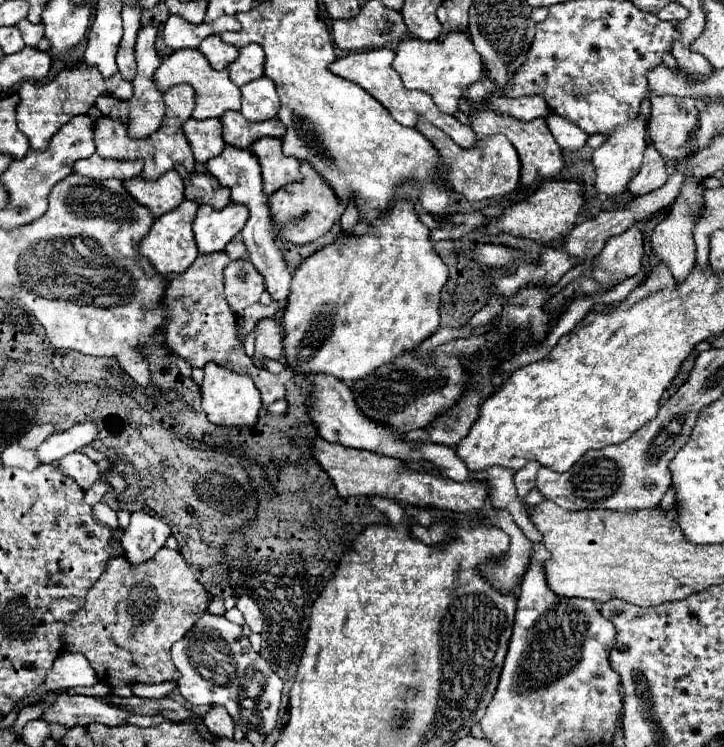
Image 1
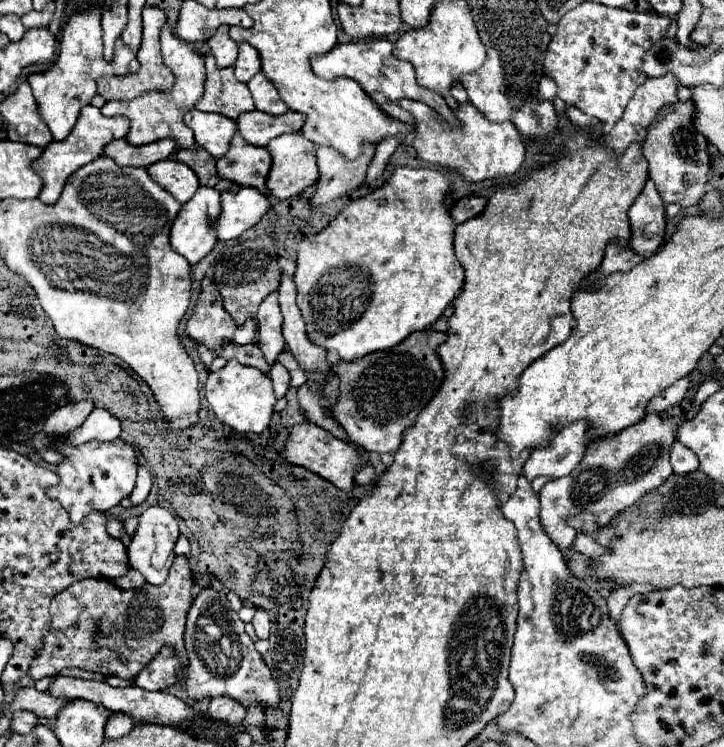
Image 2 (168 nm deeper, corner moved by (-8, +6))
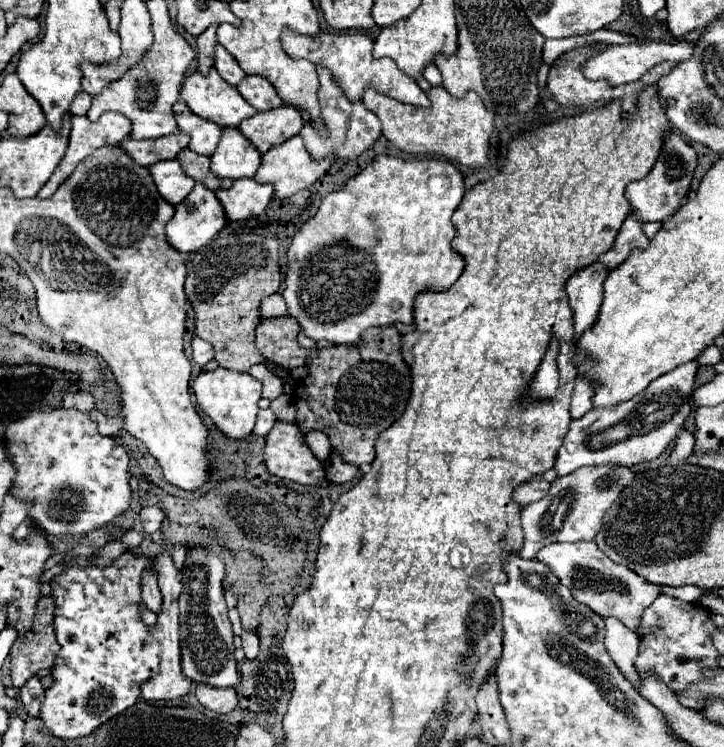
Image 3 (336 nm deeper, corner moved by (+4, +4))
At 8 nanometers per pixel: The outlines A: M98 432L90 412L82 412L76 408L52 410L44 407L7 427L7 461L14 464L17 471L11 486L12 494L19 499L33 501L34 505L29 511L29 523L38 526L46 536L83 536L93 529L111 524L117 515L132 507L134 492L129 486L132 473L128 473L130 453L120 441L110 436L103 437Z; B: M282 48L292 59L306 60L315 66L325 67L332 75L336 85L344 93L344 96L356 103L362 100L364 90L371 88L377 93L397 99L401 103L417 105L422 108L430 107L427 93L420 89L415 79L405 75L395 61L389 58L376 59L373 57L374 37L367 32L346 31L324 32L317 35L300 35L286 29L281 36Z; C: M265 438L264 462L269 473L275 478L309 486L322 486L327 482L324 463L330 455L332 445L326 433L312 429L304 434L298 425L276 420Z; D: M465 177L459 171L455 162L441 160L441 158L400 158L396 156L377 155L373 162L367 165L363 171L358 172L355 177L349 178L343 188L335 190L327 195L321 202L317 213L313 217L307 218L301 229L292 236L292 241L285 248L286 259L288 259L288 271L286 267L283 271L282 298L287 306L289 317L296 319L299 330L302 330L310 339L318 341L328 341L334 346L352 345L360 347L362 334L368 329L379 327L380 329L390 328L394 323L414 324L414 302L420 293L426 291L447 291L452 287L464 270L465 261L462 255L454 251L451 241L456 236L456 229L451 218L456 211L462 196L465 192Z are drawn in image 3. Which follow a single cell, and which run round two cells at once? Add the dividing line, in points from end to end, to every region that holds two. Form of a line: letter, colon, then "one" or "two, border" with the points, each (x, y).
A: one
B: one
C: two, border (305, 434), (303, 440), (323, 464)
D: one

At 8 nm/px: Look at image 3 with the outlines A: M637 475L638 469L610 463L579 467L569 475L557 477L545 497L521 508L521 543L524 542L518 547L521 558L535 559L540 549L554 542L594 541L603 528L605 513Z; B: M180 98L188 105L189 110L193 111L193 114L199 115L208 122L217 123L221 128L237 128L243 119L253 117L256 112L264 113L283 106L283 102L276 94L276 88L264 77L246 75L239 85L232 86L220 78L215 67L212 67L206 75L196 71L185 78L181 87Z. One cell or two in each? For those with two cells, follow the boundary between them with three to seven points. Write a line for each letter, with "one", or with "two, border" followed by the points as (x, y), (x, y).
A: one
B: two, border (237, 86), (239, 94), (257, 111)

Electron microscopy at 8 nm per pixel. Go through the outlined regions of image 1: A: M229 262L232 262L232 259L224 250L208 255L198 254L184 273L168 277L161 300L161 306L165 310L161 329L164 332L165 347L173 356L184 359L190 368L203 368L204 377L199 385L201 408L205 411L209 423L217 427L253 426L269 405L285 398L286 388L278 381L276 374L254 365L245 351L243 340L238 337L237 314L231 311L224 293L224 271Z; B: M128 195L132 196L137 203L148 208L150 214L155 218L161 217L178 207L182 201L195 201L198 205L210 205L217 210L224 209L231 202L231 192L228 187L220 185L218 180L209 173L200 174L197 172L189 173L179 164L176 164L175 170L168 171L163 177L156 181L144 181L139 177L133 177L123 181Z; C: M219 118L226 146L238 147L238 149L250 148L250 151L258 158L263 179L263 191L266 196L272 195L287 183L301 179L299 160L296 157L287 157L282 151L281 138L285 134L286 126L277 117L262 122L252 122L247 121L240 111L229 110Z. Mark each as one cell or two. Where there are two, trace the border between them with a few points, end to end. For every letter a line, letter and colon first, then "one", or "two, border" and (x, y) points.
A: two, border (203, 368), (210, 361), (213, 361), (240, 374), (246, 374), (260, 394), (262, 411)
B: two, border (175, 169), (183, 182), (185, 199)
C: two, border (280, 138), (262, 136), (250, 147)

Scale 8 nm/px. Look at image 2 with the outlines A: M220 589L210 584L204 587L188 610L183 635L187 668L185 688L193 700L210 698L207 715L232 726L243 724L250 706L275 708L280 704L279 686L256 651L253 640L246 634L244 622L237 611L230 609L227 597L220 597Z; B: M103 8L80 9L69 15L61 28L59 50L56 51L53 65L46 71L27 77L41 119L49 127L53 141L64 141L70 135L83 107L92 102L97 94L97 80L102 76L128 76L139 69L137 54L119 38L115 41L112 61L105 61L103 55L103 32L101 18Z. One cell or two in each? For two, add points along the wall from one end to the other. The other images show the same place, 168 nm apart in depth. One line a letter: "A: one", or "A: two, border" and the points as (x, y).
A: two, border (210, 699), (221, 695), (230, 696), (247, 707)
B: one

